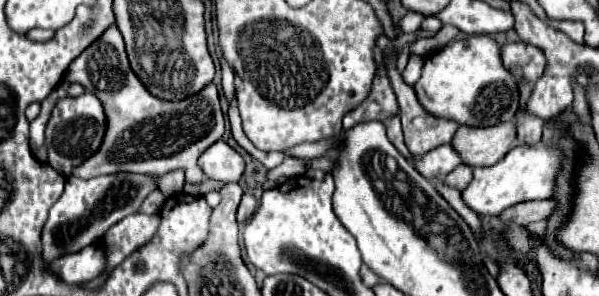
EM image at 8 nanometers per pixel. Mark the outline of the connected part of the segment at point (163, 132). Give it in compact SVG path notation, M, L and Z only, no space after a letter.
M110 26L102 38L92 42L70 64L70 76L72 82L80 82L88 92L94 92L102 100L108 118L108 132L100 150L94 158L80 164L72 172L74 176L88 180L116 172L166 174L182 168L186 172L187 183L196 184L204 180L196 160L224 134L224 118L214 82L184 100L170 102L150 94L130 68L122 34L116 26Z

